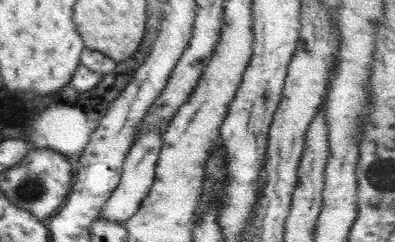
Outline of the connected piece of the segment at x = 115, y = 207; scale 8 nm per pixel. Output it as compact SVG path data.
M160 126L156 130L146 130L134 140L123 166L120 183L112 193L110 200L101 209L99 217L124 223L139 210L144 202L143 199L146 199L149 195L153 180L155 180L156 165L162 150L161 136L165 133L165 130L164 126Z

